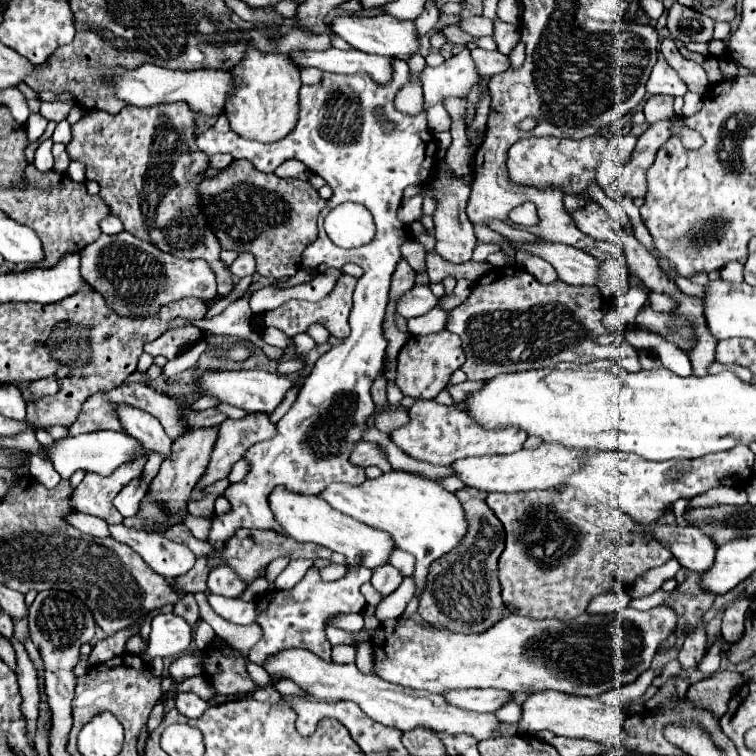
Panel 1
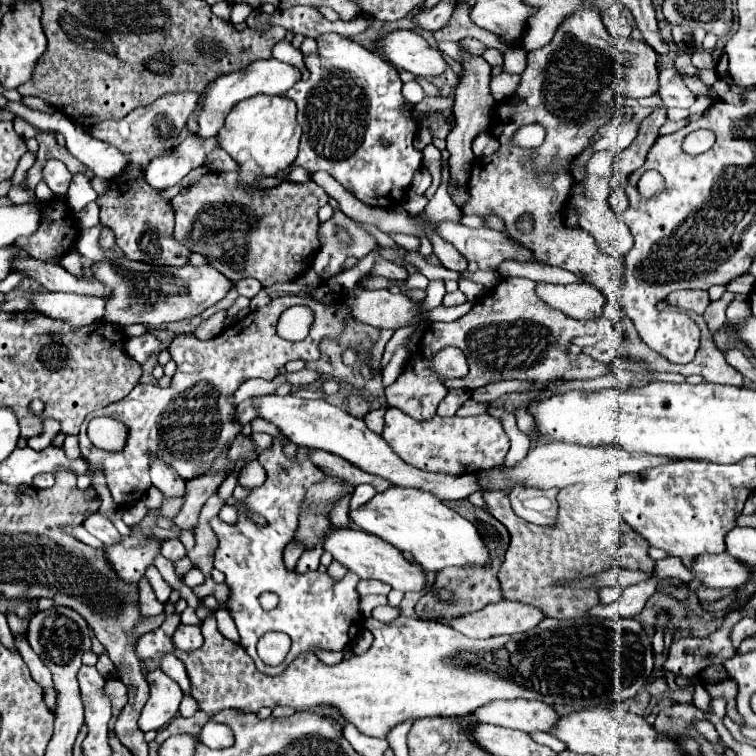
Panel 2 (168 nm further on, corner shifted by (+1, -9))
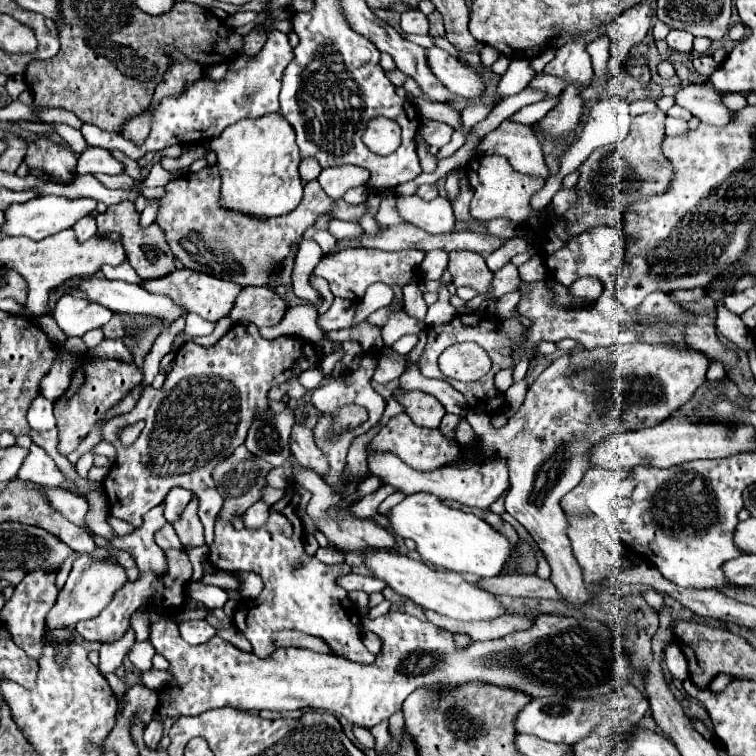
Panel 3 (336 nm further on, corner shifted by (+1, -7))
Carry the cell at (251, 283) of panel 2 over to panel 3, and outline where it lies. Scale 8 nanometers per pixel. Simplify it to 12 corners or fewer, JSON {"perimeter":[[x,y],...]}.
{"perimeter":[[270,285],[244,287],[230,319],[278,325],[286,301]]}

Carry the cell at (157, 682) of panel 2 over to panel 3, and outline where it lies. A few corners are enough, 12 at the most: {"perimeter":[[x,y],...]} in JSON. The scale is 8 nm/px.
{"perimeter":[[160,719],[144,729],[144,745],[156,751],[162,739]]}

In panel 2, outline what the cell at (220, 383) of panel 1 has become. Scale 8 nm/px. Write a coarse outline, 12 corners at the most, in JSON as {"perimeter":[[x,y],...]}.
{"perimeter":[[258,395],[252,407],[296,445],[438,499],[480,491],[472,473],[402,461],[364,419],[324,399]]}

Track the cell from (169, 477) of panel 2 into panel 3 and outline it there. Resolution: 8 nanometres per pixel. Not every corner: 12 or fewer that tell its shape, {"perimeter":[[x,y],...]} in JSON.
{"perimeter":[[172,489],[164,505],[170,523],[180,519],[184,507],[192,501],[190,491]]}

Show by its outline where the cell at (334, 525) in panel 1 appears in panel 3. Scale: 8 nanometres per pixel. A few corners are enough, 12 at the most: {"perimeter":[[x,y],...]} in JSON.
{"perimeter":[[406,555],[364,559],[398,595],[456,621],[508,613],[460,573]]}

